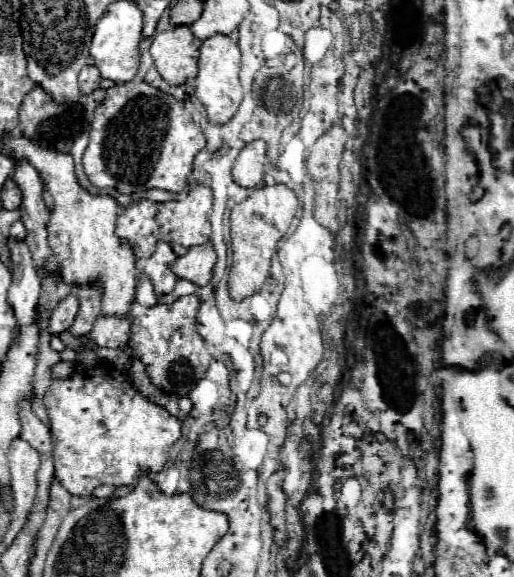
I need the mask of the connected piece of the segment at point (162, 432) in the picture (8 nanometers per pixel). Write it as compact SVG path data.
M97 366L87 372L73 372L69 378L55 378L43 398L51 420L55 476L61 484L77 496L91 496L101 484L131 486L143 472L159 472L171 452L171 446L181 438L181 422L163 406L139 394L127 374Z

